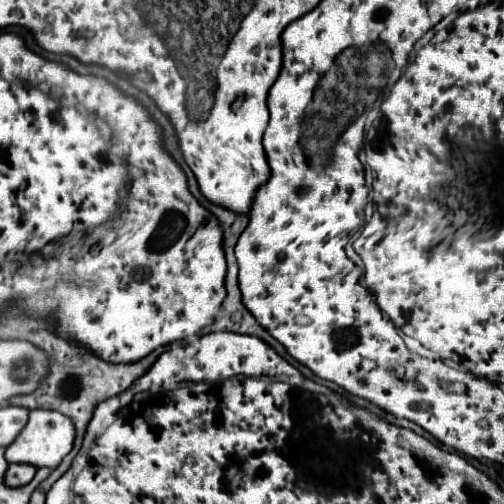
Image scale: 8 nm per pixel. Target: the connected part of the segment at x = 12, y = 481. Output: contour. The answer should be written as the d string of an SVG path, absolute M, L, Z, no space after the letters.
M11 464L5 472L5 484L9 488L19 488L19 486L25 486L31 478L35 476L35 468L27 468L27 464Z

